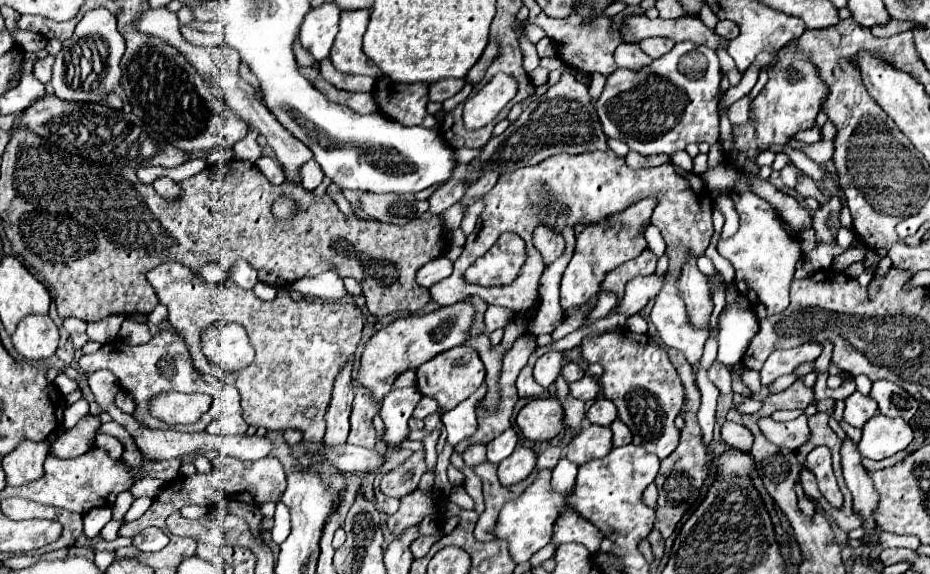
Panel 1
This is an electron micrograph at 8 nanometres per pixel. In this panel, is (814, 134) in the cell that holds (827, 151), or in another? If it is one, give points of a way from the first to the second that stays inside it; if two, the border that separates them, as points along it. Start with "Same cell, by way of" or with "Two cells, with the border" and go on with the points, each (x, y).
Two cells, with the border (793, 139), (800, 140), (801, 142), (804, 142), (806, 144), (815, 144), (822, 140)

